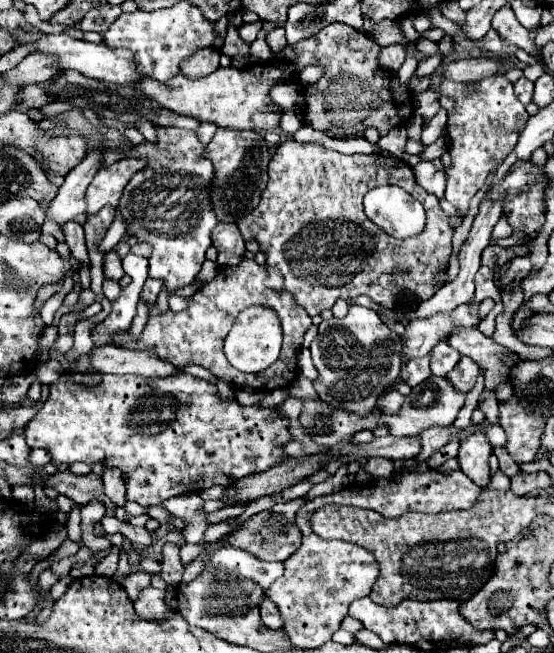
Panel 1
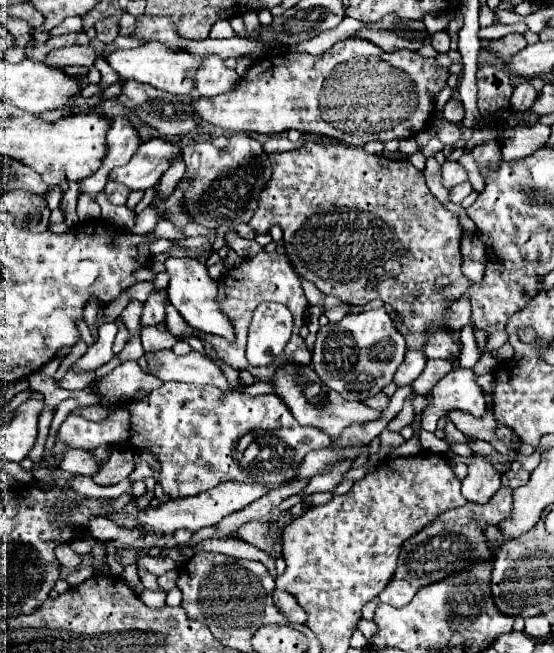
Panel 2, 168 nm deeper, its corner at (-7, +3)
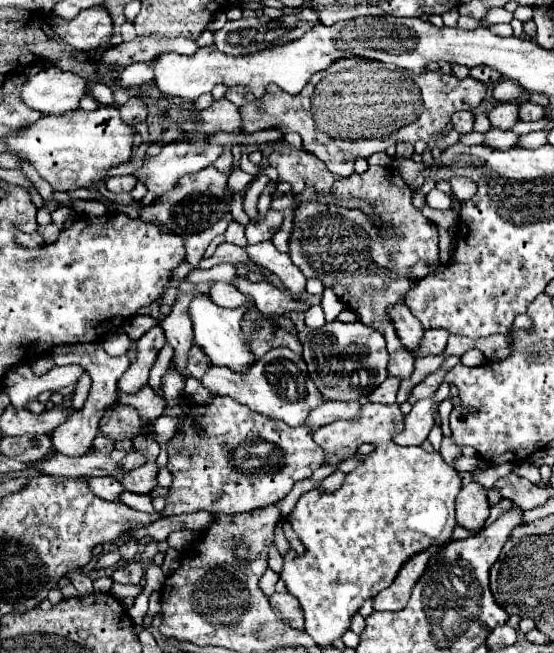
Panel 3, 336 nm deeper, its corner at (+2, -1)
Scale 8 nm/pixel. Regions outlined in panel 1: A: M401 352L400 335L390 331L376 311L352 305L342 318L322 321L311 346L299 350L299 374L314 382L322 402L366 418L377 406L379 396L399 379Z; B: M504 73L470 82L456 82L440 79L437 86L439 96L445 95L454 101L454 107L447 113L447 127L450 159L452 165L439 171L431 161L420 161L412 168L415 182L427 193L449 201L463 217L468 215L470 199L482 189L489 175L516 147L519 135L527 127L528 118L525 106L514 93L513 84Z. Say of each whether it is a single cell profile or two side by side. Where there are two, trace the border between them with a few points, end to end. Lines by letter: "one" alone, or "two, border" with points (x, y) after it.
A: two, border (309, 347), (310, 358), (318, 374), (317, 379), (313, 381)
B: two, border (443, 170), (445, 178), (444, 197)

